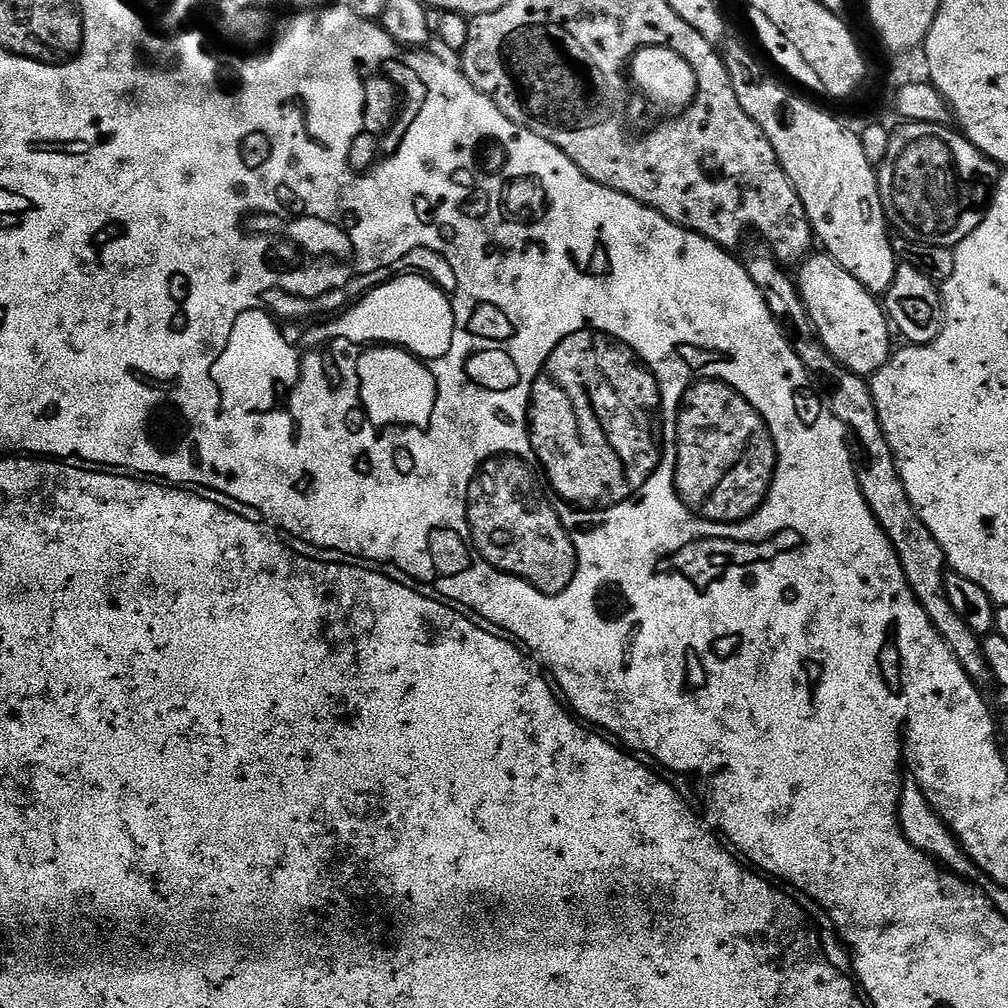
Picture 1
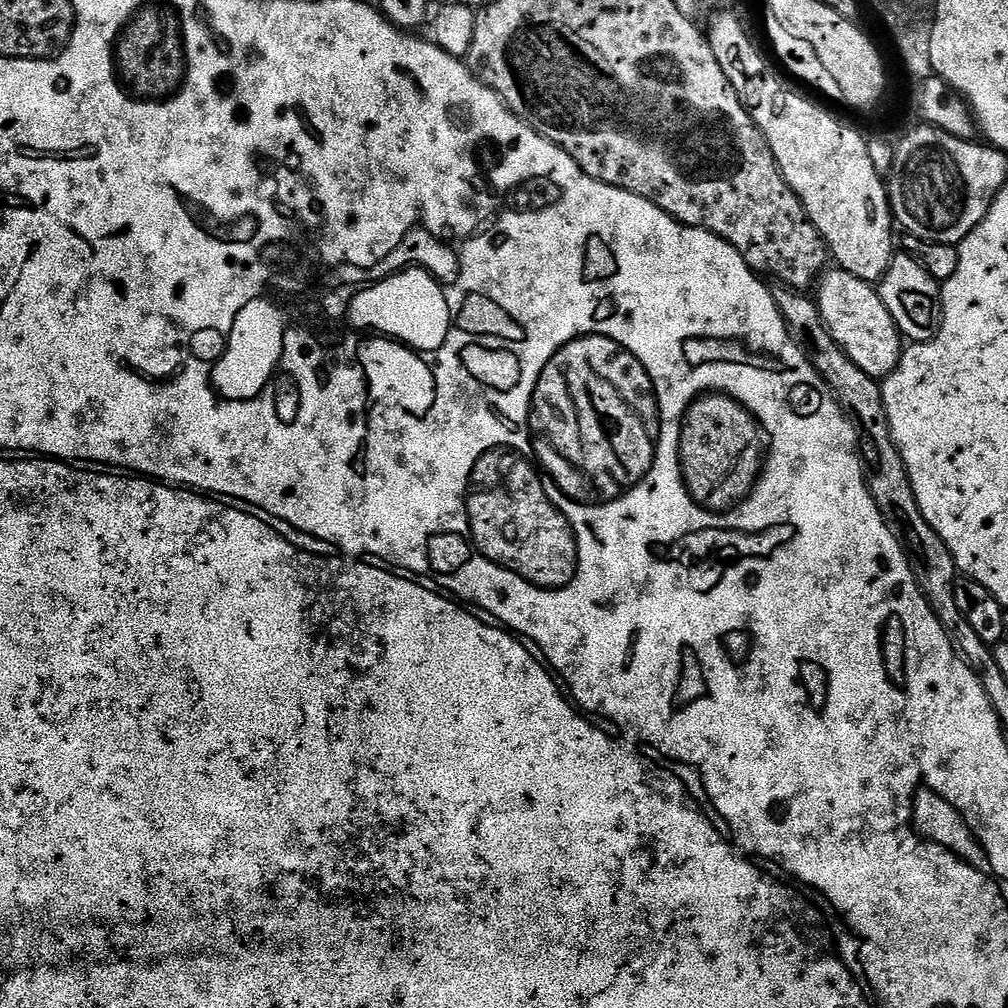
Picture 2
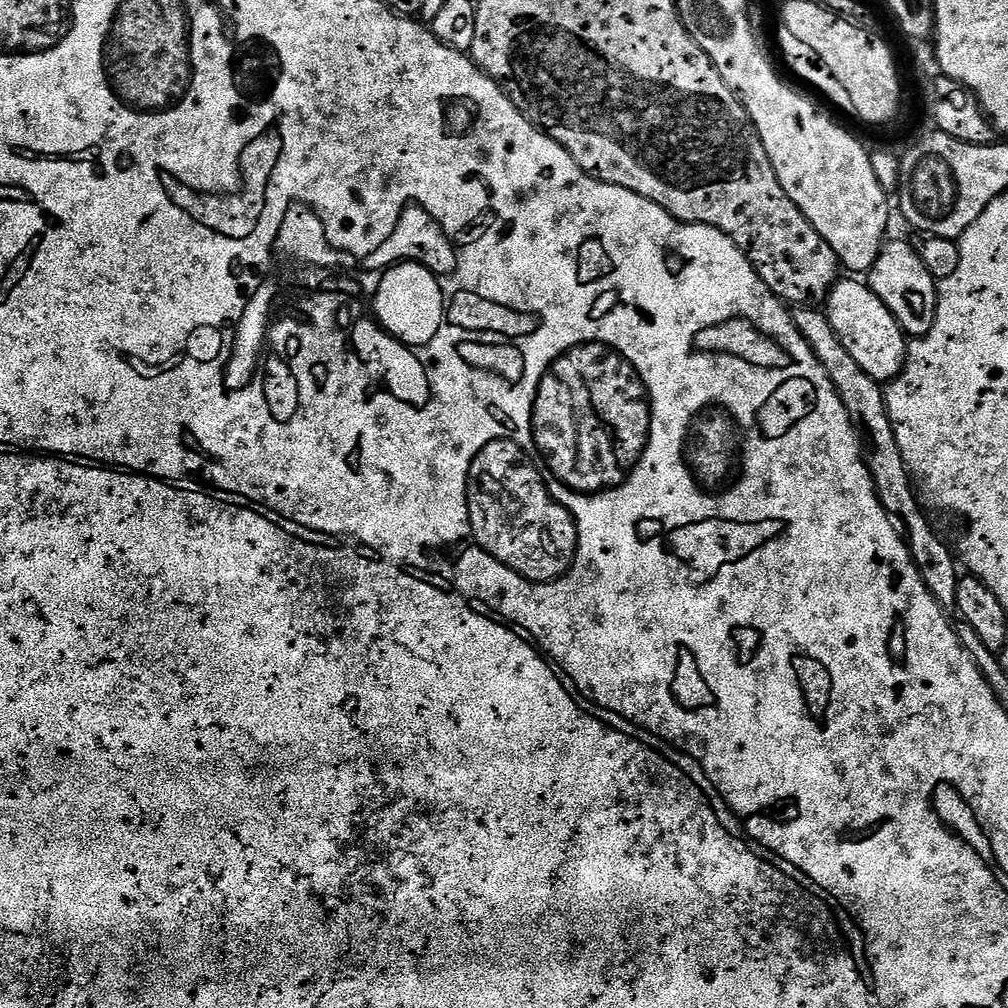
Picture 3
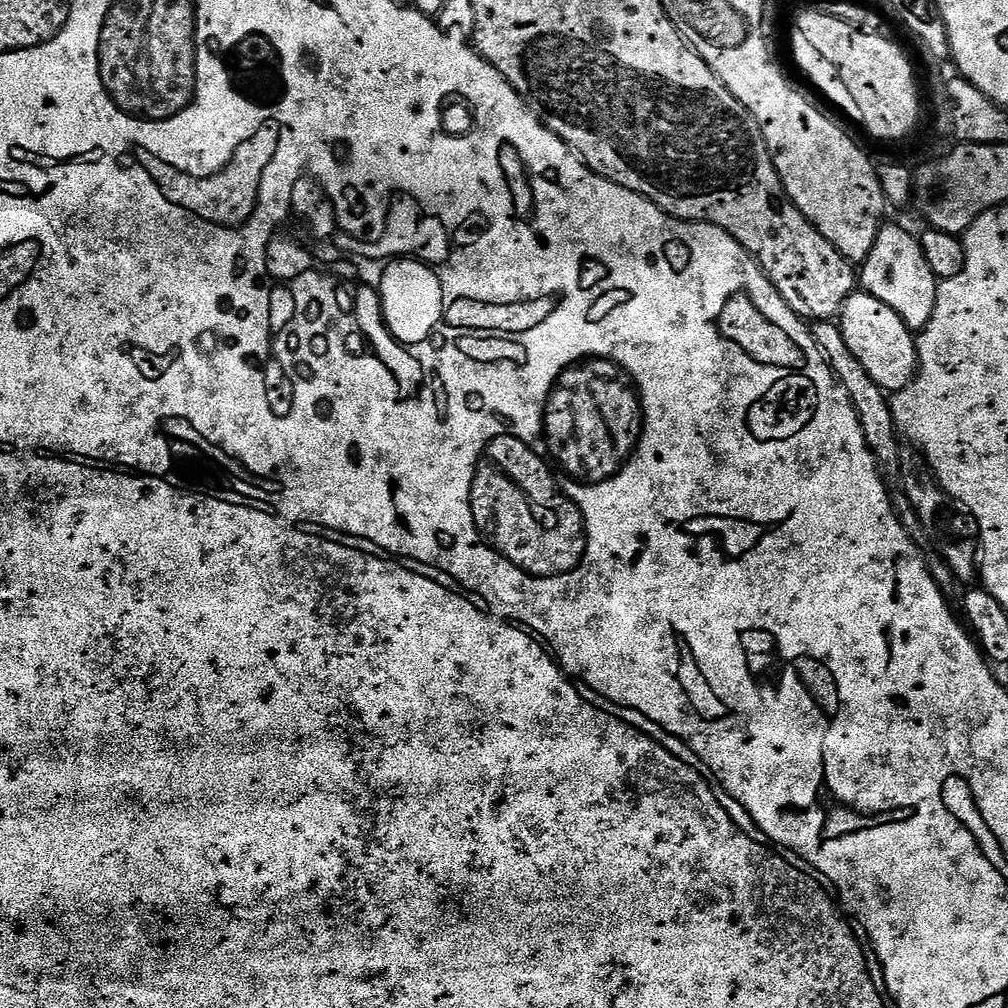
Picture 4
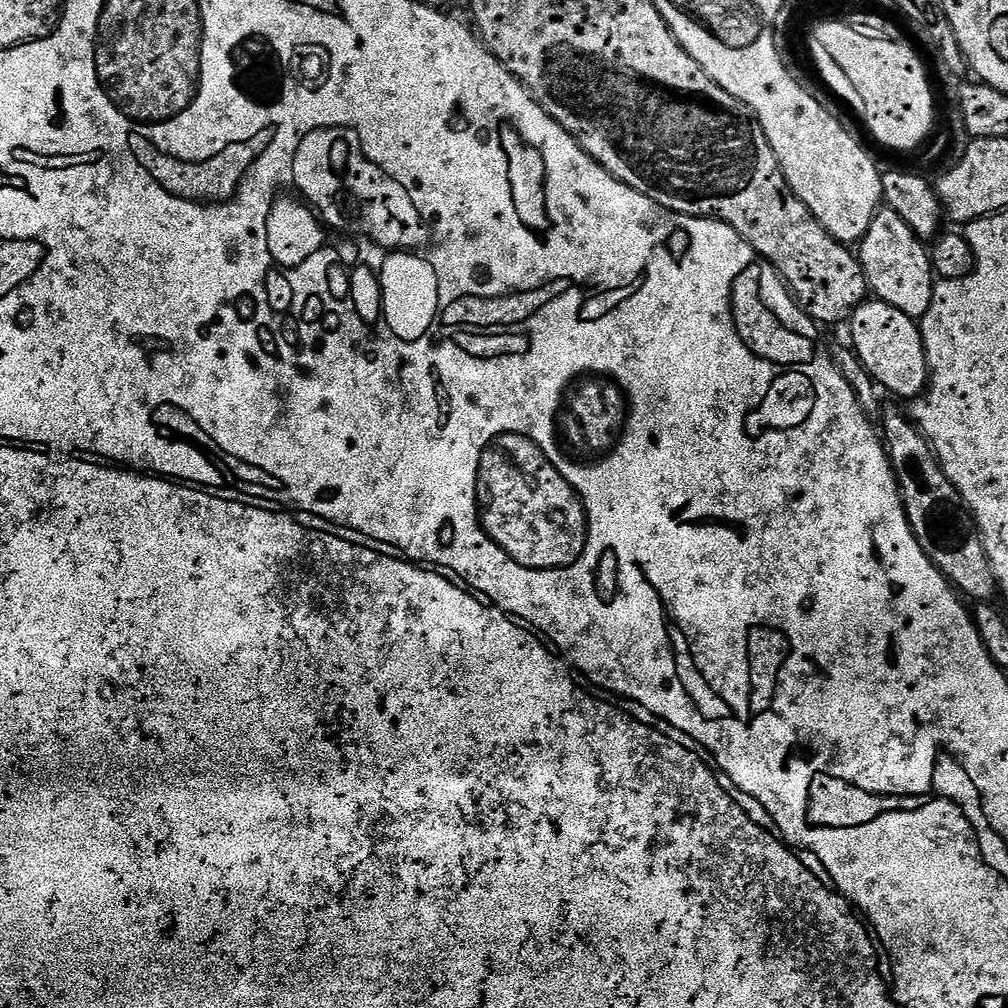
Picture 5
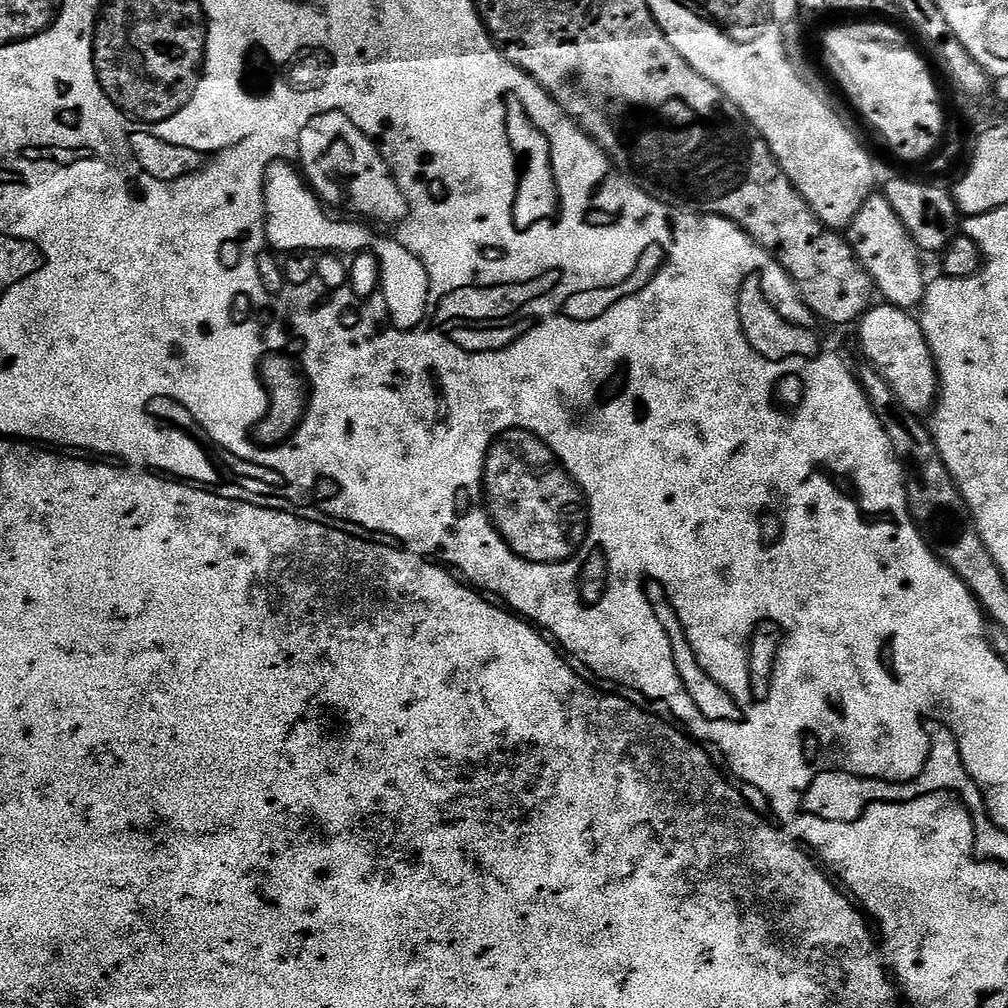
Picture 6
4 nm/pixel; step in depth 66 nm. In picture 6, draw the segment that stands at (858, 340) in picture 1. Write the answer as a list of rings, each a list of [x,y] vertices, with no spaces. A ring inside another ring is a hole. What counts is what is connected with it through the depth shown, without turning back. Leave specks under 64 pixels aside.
[[[880,302],[860,317],[859,328],[860,348],[868,359],[865,361],[880,373],[890,390],[894,390],[902,406],[917,414],[931,413],[938,395],[938,377],[936,363],[919,319],[911,311]]]

